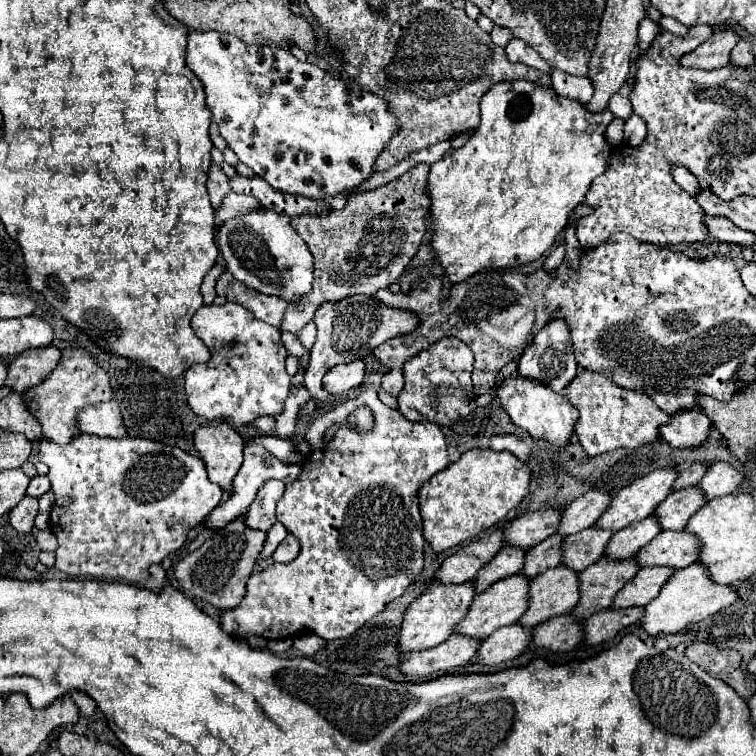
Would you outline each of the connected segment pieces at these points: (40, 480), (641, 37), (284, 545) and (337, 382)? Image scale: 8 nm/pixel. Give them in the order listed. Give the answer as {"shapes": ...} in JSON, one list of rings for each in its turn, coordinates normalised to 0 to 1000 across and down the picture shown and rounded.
{"shapes":[[[[48,628],[40,642],[37,642],[37,655],[45,655],[45,657],[53,657],[56,652],[66,649],[66,634],[61,628]]],[[[857,22],[847,28],[847,36],[844,36],[844,67],[847,67],[847,73],[854,73],[854,67],[860,67],[860,57],[870,46],[870,41],[873,41],[870,30],[860,28]]],[[[381,705],[376,710],[376,716],[368,721],[368,726],[362,729],[360,739],[368,742],[368,745],[384,745],[386,739],[394,737],[394,731],[397,731],[397,718],[386,705]]],[[[466,478],[466,480],[452,480],[447,485],[439,485],[431,496],[429,496],[429,515],[437,517],[439,522],[444,520],[455,520],[463,517],[468,512],[476,512],[481,504],[484,488],[481,488],[481,478]]]]}

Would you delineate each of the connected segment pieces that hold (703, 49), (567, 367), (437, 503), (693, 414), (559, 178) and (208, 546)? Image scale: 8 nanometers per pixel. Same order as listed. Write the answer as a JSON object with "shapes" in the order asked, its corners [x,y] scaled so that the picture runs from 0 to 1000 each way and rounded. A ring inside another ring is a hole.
{"shapes":[[[[944,41],[944,46],[921,62],[918,67],[907,70],[907,75],[899,78],[902,89],[918,89],[918,91],[955,91],[966,83],[966,67],[976,57],[976,46],[971,41]]],[[[730,419],[730,425],[722,433],[717,433],[717,438],[706,446],[706,454],[701,454],[701,459],[688,472],[685,493],[690,499],[712,501],[712,504],[728,509],[735,520],[741,520],[754,507],[754,501],[762,499],[765,480],[759,478],[759,462],[757,462],[754,435],[749,433],[749,425]]],[[[622,594],[611,599],[603,612],[595,612],[587,623],[571,628],[553,649],[563,716],[582,731],[646,702],[698,655],[701,634],[704,626],[698,612],[688,610],[675,597]]],[[[923,541],[923,544],[897,544],[889,549],[886,560],[873,565],[873,575],[889,591],[918,591],[934,583],[942,557]]],[[[690,104],[664,107],[664,110],[656,110],[656,115],[648,115],[648,120],[638,128],[638,136],[635,136],[635,165],[632,165],[632,171],[627,171],[619,179],[619,187],[614,194],[598,200],[587,210],[571,216],[569,231],[566,231],[566,250],[569,250],[569,263],[571,263],[571,306],[574,306],[571,327],[574,327],[574,337],[582,343],[582,348],[587,353],[590,388],[595,385],[595,380],[601,374],[608,374],[611,369],[619,369],[622,364],[627,364],[638,356],[685,353],[688,348],[709,345],[722,329],[728,329],[733,324],[738,308],[746,306],[746,300],[751,298],[751,287],[759,279],[759,274],[772,266],[783,237],[796,231],[804,221],[810,192],[802,187],[799,176],[802,176],[802,168],[807,165],[810,157],[812,157],[812,152],[807,147],[794,147],[794,149],[775,147],[772,136],[767,136],[762,131],[741,128],[730,115],[712,115],[709,110],[696,110]]],[[[320,681],[320,687],[310,687],[310,692],[302,692],[286,710],[278,710],[267,724],[249,731],[230,750],[230,761],[246,784],[272,792],[286,806],[310,806],[323,792],[325,769],[349,724],[349,713],[352,705],[331,702]]]]}

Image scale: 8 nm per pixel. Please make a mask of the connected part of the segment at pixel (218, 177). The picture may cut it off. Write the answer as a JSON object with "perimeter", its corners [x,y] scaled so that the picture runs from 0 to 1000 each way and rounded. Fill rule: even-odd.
{"perimeter":[[[280,216],[280,221],[278,221],[278,229],[275,229],[275,255],[278,255],[278,269],[280,269],[280,274],[283,276],[288,276],[288,269],[294,269],[294,263],[302,258],[302,255],[307,255],[307,247],[304,247],[304,237],[299,234],[299,229],[291,224],[291,221],[286,221],[283,216]]]}

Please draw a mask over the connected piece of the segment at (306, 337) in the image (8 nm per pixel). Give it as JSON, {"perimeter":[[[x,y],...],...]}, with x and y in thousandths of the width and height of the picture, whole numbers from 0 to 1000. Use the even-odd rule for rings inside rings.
{"perimeter":[[[407,427],[397,440],[394,440],[394,448],[397,454],[410,464],[410,459],[415,456],[415,448],[418,448],[418,433],[413,427]]]}

